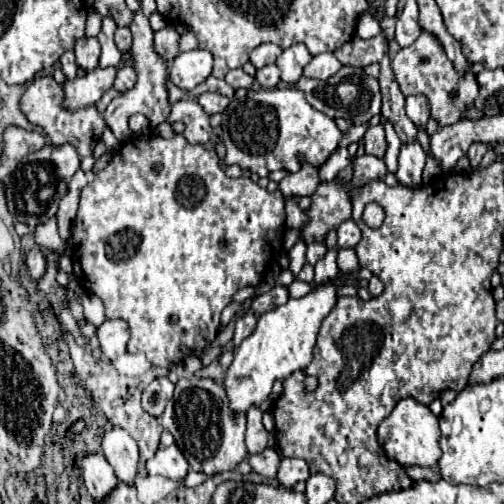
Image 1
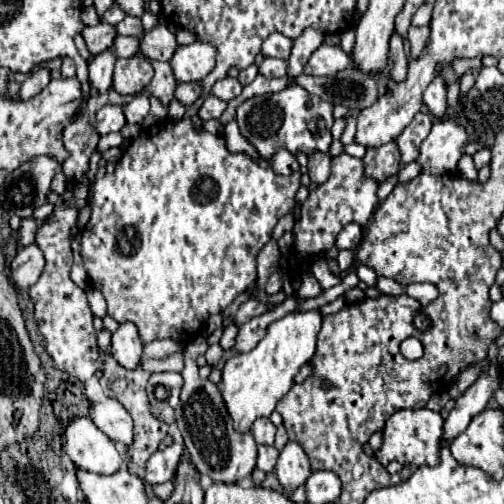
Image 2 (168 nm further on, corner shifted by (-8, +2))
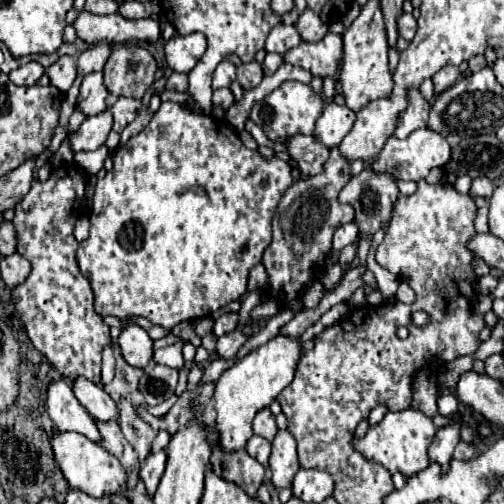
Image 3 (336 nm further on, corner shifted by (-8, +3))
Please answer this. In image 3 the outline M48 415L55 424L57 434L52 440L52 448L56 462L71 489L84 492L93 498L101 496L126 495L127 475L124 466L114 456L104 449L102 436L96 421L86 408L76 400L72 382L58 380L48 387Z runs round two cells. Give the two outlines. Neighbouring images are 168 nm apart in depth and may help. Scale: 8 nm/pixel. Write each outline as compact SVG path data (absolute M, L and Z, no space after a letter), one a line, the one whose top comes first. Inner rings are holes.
M58 380L48 387L48 415L55 424L55 429L61 433L77 432L94 444L102 444L102 436L96 421L86 408L76 400L72 382Z
M57 431L52 440L56 462L71 489L84 492L93 498L101 496L126 495L127 475L124 466L103 446L94 444L77 432L61 433Z

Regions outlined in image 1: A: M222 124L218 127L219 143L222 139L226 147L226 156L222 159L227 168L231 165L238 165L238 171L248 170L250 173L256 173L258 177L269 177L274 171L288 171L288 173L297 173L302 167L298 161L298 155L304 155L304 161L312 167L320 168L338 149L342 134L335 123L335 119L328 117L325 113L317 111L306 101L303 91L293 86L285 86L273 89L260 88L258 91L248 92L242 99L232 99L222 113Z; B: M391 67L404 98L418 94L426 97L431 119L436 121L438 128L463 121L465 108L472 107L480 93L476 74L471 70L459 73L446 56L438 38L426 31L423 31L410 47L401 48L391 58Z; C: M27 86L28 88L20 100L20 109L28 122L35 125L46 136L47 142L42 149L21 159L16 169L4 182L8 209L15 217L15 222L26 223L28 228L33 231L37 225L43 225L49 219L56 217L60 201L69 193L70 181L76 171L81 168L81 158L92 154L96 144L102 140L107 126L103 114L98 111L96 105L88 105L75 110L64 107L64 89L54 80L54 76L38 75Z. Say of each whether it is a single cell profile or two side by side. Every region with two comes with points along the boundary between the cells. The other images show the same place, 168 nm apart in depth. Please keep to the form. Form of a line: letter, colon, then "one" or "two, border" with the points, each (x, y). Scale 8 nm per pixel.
A: one
B: one
C: two, border (47, 142), (57, 145), (69, 142), (81, 157)

